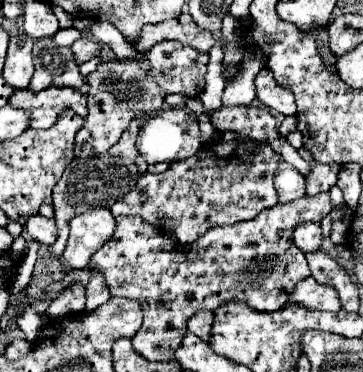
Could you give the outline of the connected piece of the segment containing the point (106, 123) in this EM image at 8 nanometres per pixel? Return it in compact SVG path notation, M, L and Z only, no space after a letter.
M160 42L146 50L146 62L154 64L154 68L146 74L142 68L138 68L132 60L102 60L100 68L92 72L88 78L90 94L88 94L88 118L86 128L92 132L90 140L84 144L82 152L98 156L108 152L122 136L122 132L128 128L130 120L136 114L150 114L162 108L164 96L172 92L180 92L188 98L194 98L202 94L204 90L204 76L206 76L206 64L208 56L196 52L194 48L182 46L180 42Z

